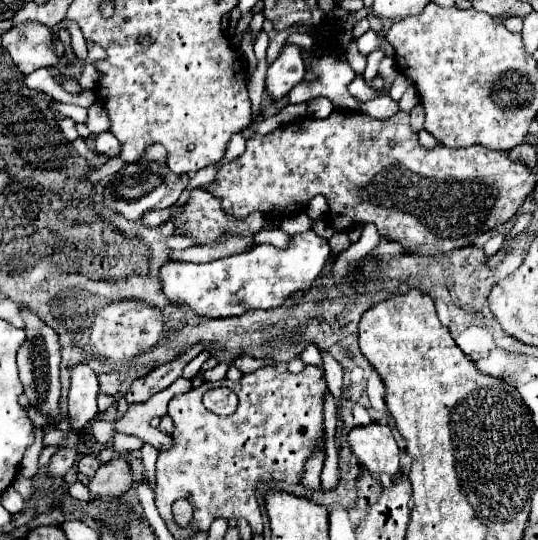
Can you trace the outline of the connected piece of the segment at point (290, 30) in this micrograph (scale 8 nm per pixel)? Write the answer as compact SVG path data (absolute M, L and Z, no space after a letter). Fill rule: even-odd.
M269 21L263 23L263 29L269 33L269 49L267 49L267 63L273 63L281 51L281 47L285 45L287 37L293 35L293 33L299 33L299 27L287 27L285 31L275 31L271 27Z

